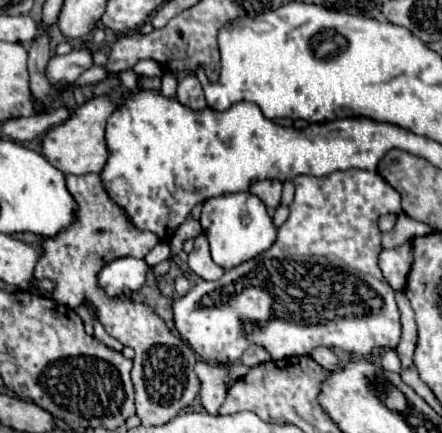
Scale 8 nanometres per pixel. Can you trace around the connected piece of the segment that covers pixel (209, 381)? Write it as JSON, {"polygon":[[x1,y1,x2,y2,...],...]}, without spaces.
{"polygon":[[207,362,195,364,195,374,201,380,201,404,211,416,219,416,219,408,225,400,227,386,225,382,229,378,241,378,247,374,249,366,245,364,233,364,233,366,211,366]]}

